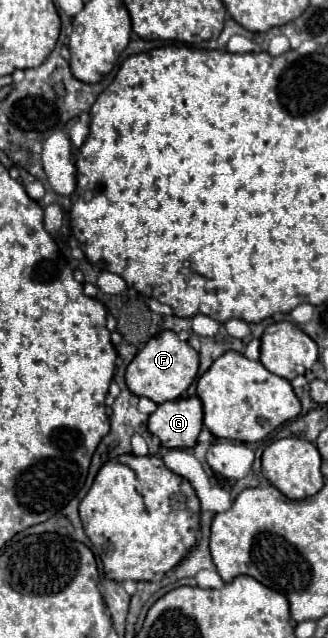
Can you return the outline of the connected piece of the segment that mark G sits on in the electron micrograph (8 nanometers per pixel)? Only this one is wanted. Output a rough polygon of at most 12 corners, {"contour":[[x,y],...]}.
{"contour":[[197,396],[163,402],[149,432],[165,448],[193,448],[203,428]]}

